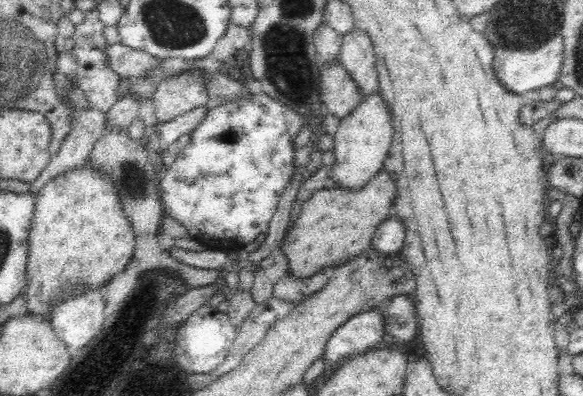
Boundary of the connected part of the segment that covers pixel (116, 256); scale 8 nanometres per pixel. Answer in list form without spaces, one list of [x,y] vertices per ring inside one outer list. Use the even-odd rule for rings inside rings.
[[[90,160],[86,161],[81,167],[68,169],[64,174],[56,176],[52,180],[49,180],[36,196],[35,211],[33,214],[31,229],[29,232],[29,247],[27,258],[27,284],[23,289],[24,299],[26,299],[26,307],[28,307],[28,313],[34,315],[42,315],[44,319],[49,320],[49,312],[60,302],[65,301],[68,297],[71,297],[74,293],[79,293],[82,289],[96,289],[106,287],[109,280],[112,280],[117,272],[120,272],[127,266],[129,260],[133,256],[134,246],[136,239],[134,239],[134,231],[132,231],[132,225],[130,220],[124,215],[124,209],[122,209],[122,203],[118,199],[118,193],[116,193],[116,187],[114,183],[104,177],[100,171],[96,171],[92,167]]]

